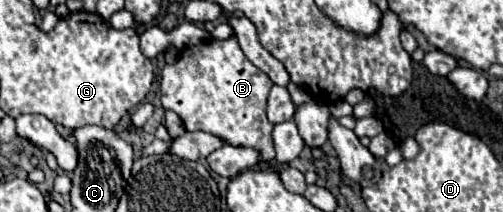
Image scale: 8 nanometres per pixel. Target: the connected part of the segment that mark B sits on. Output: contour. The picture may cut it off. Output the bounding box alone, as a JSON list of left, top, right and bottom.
[161,35,275,165]

